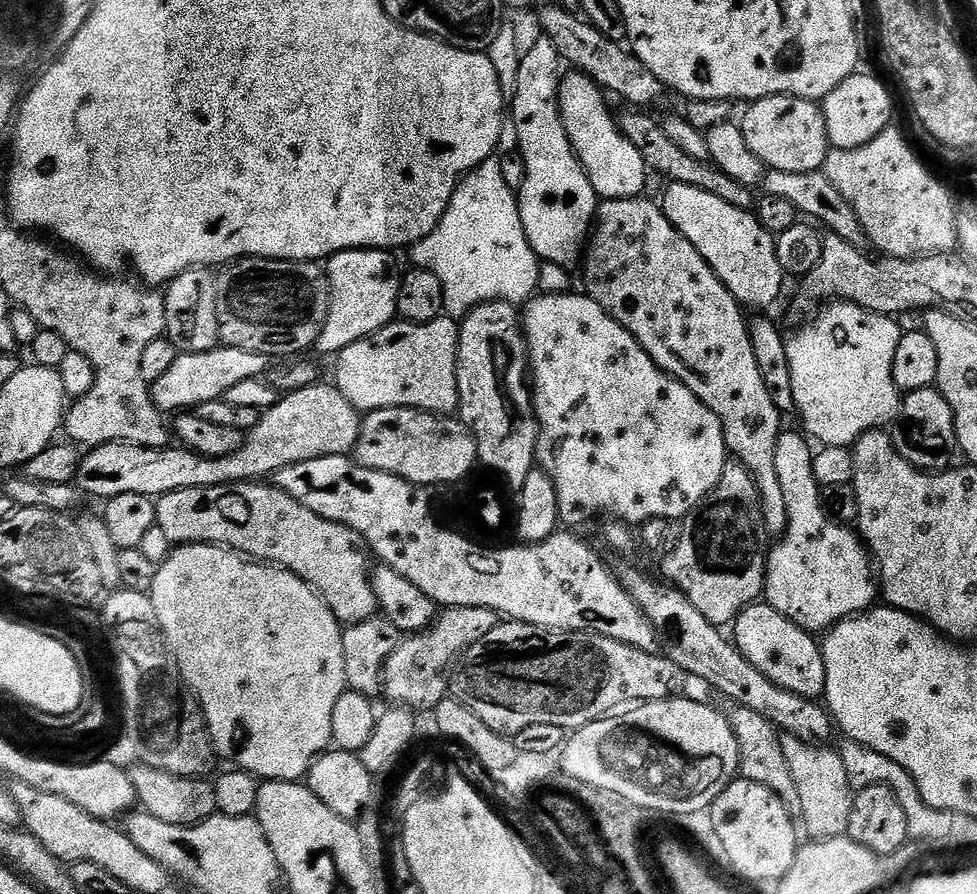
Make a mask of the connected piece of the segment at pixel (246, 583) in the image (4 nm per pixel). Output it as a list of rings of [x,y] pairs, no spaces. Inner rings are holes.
[[[181,544],[173,547],[172,553],[156,569],[154,586],[150,595],[154,602],[154,614],[158,614],[160,628],[164,631],[164,641],[168,643],[168,651],[176,670],[184,679],[184,685],[192,691],[196,701],[200,703],[200,709],[204,711],[204,721],[208,724],[208,733],[212,739],[215,755],[233,760],[236,763],[233,765],[237,769],[250,772],[261,781],[303,781],[307,777],[308,767],[332,744],[334,706],[348,688],[346,661],[342,659],[344,628],[330,610],[327,602],[306,581],[295,576],[287,568],[267,562],[257,562],[251,558],[245,558],[231,548],[215,544]]]

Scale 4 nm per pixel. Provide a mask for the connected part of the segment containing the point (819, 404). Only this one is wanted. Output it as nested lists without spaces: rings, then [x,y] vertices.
[[[847,302],[829,303],[819,315],[805,324],[808,325],[801,332],[789,335],[786,340],[790,358],[790,386],[794,386],[794,402],[798,417],[804,423],[803,431],[813,441],[821,440],[819,443],[824,446],[846,448],[855,445],[862,434],[883,425],[880,423],[884,420],[884,404],[891,402],[894,393],[892,363],[901,330],[893,317],[880,316],[877,312]]]

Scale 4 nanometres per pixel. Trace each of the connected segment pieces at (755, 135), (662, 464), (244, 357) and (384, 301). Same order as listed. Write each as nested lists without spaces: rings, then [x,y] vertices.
[[[767,96],[749,103],[747,108],[748,113],[745,114],[744,120],[739,121],[740,129],[746,138],[746,143],[750,145],[750,150],[758,154],[765,169],[783,172],[819,172],[823,169],[830,145],[824,109],[817,101],[803,100],[801,96]]]
[[[537,294],[523,305],[522,327],[524,329],[524,341],[528,344],[528,363],[530,365],[530,391],[532,405],[536,408],[536,421],[540,424],[540,437],[536,443],[536,462],[543,472],[554,482],[558,494],[558,514],[560,524],[564,526],[576,526],[584,520],[584,512],[592,516],[595,512],[605,512],[608,518],[624,521],[629,526],[644,524],[647,520],[679,521],[688,515],[688,511],[696,506],[722,478],[725,460],[729,459],[728,447],[724,444],[724,431],[718,414],[714,414],[699,398],[693,394],[682,382],[678,382],[673,376],[661,370],[642,350],[640,343],[626,331],[608,312],[598,306],[586,294],[550,294],[545,296]]]
[[[223,346],[211,348],[208,352],[180,352],[175,362],[166,369],[166,374],[150,385],[152,401],[165,414],[179,414],[194,410],[206,402],[223,400],[226,390],[238,382],[246,382],[246,378],[266,378],[273,388],[284,394],[297,392],[321,379],[315,362],[304,359],[308,358],[288,358],[281,362],[274,356]]]
[[[351,248],[338,252],[326,264],[328,278],[328,313],[324,329],[314,345],[315,351],[338,354],[346,350],[346,346],[354,346],[362,338],[374,335],[386,325],[397,319],[398,290],[400,289],[401,269],[396,269],[396,260],[391,251],[379,248]]]

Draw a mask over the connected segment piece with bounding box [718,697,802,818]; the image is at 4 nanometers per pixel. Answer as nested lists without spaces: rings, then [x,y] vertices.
[[[721,697],[718,702],[720,710],[724,713],[731,724],[731,729],[738,738],[740,754],[739,777],[744,780],[758,783],[773,790],[780,798],[787,812],[794,818],[801,817],[802,803],[799,797],[798,789],[792,774],[788,768],[784,752],[781,750],[779,731],[765,716],[757,714],[749,707],[744,707],[738,702]]]

